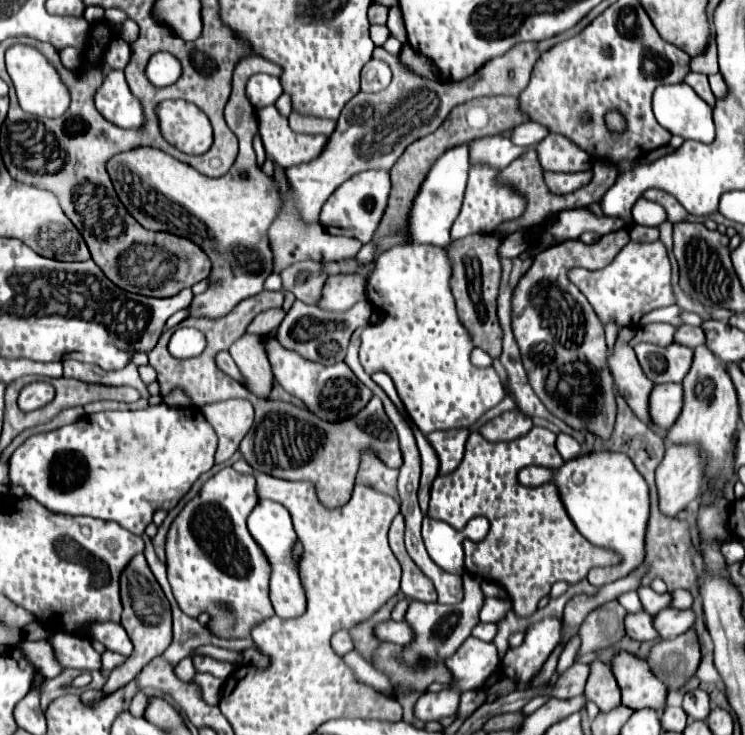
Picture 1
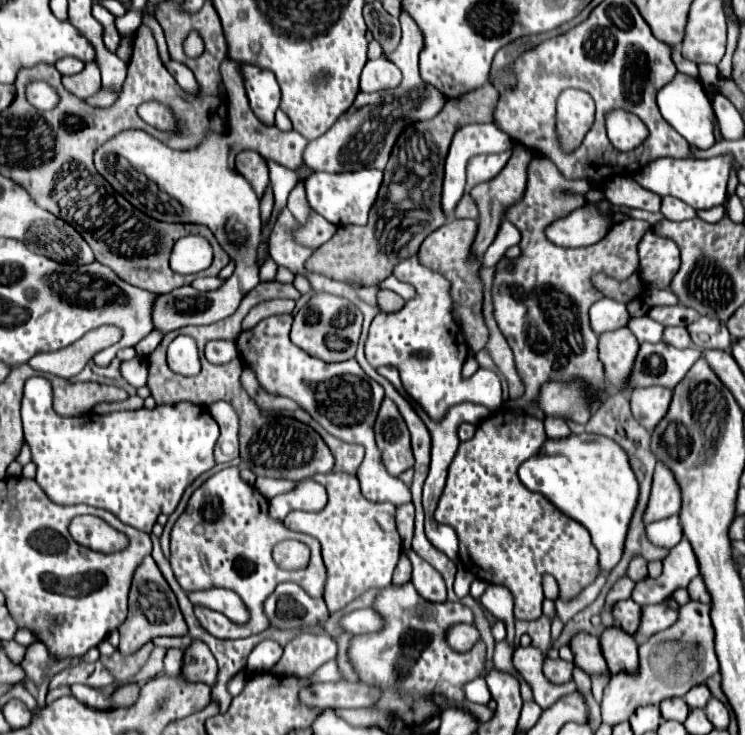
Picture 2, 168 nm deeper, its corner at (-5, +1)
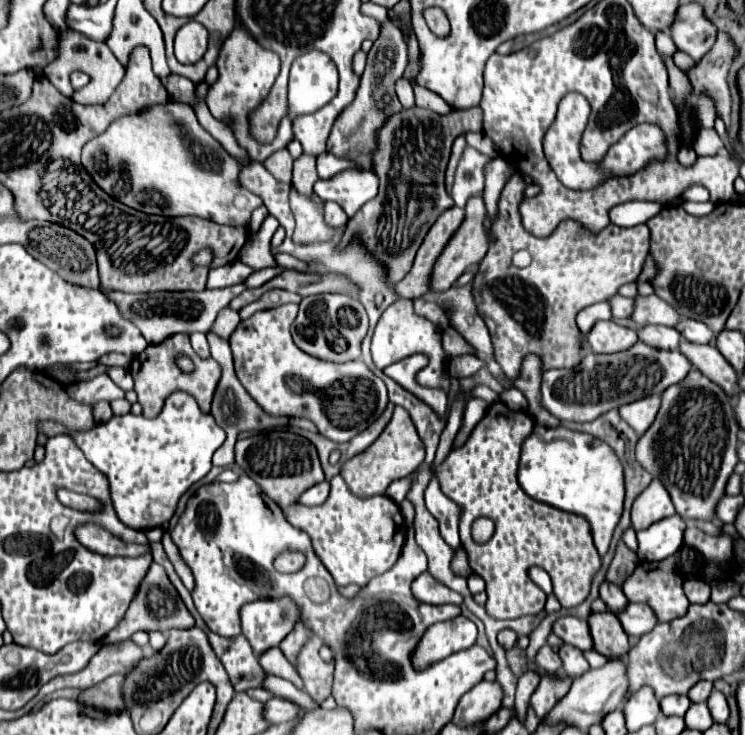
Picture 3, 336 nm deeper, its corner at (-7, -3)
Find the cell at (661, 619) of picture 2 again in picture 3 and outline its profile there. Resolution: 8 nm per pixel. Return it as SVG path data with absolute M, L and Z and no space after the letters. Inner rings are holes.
M632 604L618 618L620 618L620 624L626 630L626 634L634 636L634 638L640 638L640 636L652 632L654 626L658 624L658 618L648 604Z

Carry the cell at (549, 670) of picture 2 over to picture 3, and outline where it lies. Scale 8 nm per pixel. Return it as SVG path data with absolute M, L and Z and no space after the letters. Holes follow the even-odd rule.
M544 646L544 648L536 654L536 664L538 664L540 668L544 668L546 672L550 672L550 674L562 670L562 660L560 660L558 652L554 652L550 646Z

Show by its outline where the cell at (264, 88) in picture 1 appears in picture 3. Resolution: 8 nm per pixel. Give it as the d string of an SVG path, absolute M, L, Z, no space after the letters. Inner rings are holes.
M234 28L230 32L230 36L224 40L222 48L220 48L220 58L216 62L218 66L218 80L214 82L214 86L210 86L208 96L206 96L206 104L212 112L214 118L218 120L226 120L228 116L234 118L232 128L234 134L238 138L238 142L248 150L250 158L256 162L264 162L270 154L274 154L278 150L278 134L270 144L262 144L258 142L252 134L250 134L250 114L262 104L262 100L268 96L274 78L280 72L280 60L274 52L264 50L262 46L258 46L258 42L248 34L242 32L240 28Z

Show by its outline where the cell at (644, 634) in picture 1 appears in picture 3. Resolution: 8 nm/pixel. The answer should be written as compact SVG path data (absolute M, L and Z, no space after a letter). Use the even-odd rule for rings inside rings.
M604 582L604 584L602 584L602 588L600 588L600 598L606 602L608 610L610 610L610 612L614 612L614 614L624 612L624 610L626 610L626 606L630 604L630 602L628 602L628 598L624 596L622 588L618 588L618 586L610 584L610 582Z

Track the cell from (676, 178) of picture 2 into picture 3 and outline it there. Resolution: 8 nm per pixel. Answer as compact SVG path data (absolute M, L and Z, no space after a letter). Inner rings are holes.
M690 184L690 186L682 192L682 200L692 200L692 202L708 202L708 200L710 200L710 192L708 192L702 184Z

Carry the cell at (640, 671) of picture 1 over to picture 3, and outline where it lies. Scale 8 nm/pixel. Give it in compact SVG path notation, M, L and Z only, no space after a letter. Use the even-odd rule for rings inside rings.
M592 612L588 624L596 652L600 652L606 658L624 658L628 654L630 642L618 616L610 616L610 612L604 614Z

